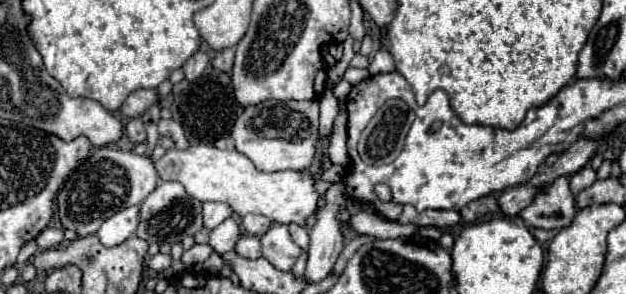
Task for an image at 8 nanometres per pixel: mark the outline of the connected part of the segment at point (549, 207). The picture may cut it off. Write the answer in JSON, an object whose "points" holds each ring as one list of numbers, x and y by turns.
{"points":[[560,176,544,190,540,190,534,196,532,204,520,210,518,218,532,228,560,230,572,222,574,214,576,214,576,206,574,206,574,196,568,188,568,178]]}

